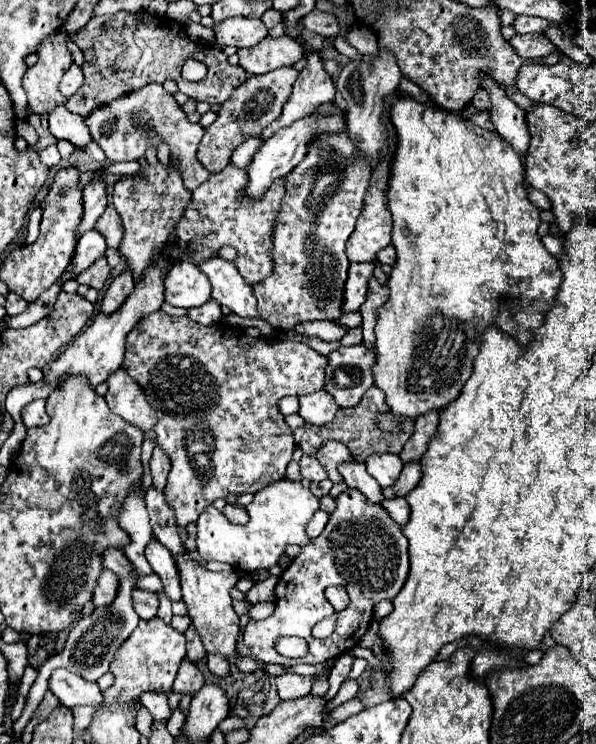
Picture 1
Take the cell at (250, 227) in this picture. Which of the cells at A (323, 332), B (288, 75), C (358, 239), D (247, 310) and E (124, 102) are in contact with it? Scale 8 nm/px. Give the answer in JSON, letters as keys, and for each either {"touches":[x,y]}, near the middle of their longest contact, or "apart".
{"A":"apart","B":{"touches":[219,170]},"C":"apart","D":{"touches":[240,274]},"E":{"touches":[202,183]}}

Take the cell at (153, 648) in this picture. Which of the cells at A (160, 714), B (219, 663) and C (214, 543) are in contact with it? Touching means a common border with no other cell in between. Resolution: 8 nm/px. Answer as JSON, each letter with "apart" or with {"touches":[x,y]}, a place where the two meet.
{"A":{"touches":[153,692]},"B":"apart","C":"apart"}

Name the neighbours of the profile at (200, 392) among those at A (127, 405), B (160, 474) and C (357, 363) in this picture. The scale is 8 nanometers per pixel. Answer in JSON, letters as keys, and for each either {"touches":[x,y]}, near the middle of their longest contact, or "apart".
{"A":{"touches":[144,394]},"B":{"touches":[169,465]},"C":{"touches":[324,372]}}

